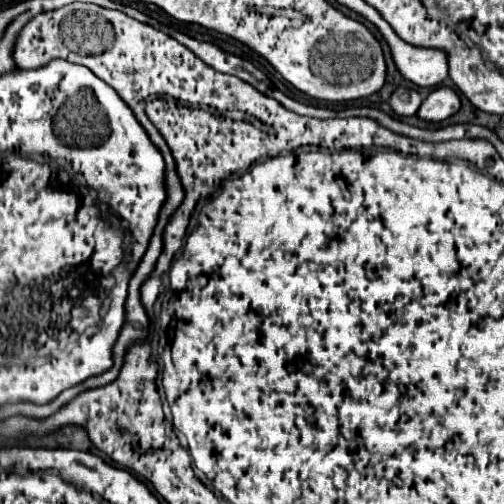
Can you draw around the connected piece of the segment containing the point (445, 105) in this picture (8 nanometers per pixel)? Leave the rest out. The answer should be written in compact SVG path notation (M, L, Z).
M440 87L440 89L434 89L422 101L416 115L428 123L440 123L450 115L454 115L458 109L460 109L460 97L456 95L456 91L450 87Z

